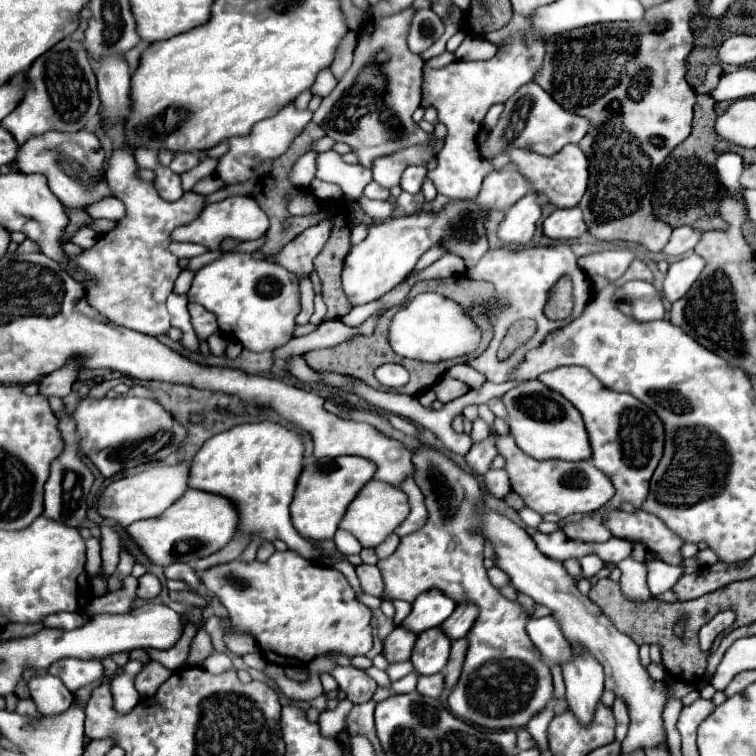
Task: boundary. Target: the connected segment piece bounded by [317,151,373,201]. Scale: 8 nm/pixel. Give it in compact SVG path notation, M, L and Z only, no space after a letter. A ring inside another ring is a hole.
M327 151L319 155L317 177L341 185L343 193L353 201L357 201L363 195L363 189L373 181L371 169L363 165L345 163L337 151Z

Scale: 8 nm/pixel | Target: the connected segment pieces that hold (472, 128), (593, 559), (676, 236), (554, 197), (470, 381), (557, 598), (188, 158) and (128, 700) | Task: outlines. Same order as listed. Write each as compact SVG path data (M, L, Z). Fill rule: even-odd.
M513 39L513 41L507 41L505 45L501 45L497 55L489 61L453 61L449 65L441 67L441 69L425 69L423 71L423 87L421 87L423 89L423 99L421 99L421 105L433 105L439 113L439 119L445 123L447 129L445 145L443 145L441 153L437 155L437 167L427 173L427 177L435 183L437 193L441 193L449 199L475 199L479 195L479 189L481 189L481 183L483 183L485 175L489 171L493 171L491 162L479 155L479 147L477 139L475 139L477 133L483 127L485 113L489 111L491 105L505 103L521 85L529 83L535 77L535 73L541 67L543 55L545 55L543 51L545 51L545 47L543 47L541 41L527 47L525 39Z
M587 555L587 557L583 557L579 563L581 563L581 569L583 569L583 577L587 577L587 579L593 577L593 575L595 575L599 569L603 569L603 565L605 565L603 559L599 559L597 555Z
M689 225L677 227L677 229L673 231L673 235L671 235L671 241L665 245L663 253L675 255L675 257L685 255L685 253L689 253L689 251L695 247L695 243L699 243L701 235L703 235L703 233L701 233L699 229L695 229L695 227L689 227Z
M571 143L571 145L563 147L559 153L551 155L551 157L545 157L545 155L527 151L527 149L515 149L515 151L509 151L509 155L511 155L511 161L517 163L517 167L527 175L529 183L533 185L533 189L537 193L545 195L553 205L557 205L561 209L577 205L579 199L587 191L587 183L589 183L589 161L583 155L583 151L581 151L579 145ZM521 159L525 159L525 161L521 161Z
M457 364L457 366L451 367L447 374L454 379L464 381L472 388L479 388L486 381L485 376L465 364Z
M487 509L481 511L483 521L483 535L495 545L497 553L497 565L511 577L511 585L517 591L523 591L525 595L533 597L539 605L545 605L553 611L553 617L559 621L561 631L571 645L579 647L583 645L605 669L605 687L611 689L617 697L625 699L629 711L631 711L631 725L625 741L621 743L623 753L629 753L633 749L653 747L665 743L665 727L663 727L663 705L669 697L681 697L693 691L689 683L677 681L675 689L669 691L665 683L653 681L647 673L647 669L639 663L639 647L633 639L629 639L625 633L617 631L615 625L601 613L601 609L585 595L579 593L575 587L575 579L565 571L563 563L545 557L533 543L533 539L523 531L519 525L509 521L507 517Z
M179 153L179 155L171 161L169 169L171 169L171 171L175 171L177 175L181 175L181 173L185 173L185 171L193 169L197 163L199 163L197 153Z
M129 661L123 671L111 679L111 689L115 697L115 709L119 713L129 713L139 703L139 693L135 689L135 675L141 671L139 661Z

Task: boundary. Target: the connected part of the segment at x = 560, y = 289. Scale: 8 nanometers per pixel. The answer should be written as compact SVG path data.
M561 277L555 287L551 289L551 295L545 305L545 315L549 319L567 319L573 309L573 285L569 277Z

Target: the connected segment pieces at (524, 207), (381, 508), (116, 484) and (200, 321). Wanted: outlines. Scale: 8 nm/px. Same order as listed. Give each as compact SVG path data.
M531 191L509 207L503 223L499 225L497 235L511 247L527 245L527 241L531 241L535 233L539 219L541 219L541 205L537 201L537 193Z
M369 481L359 491L355 501L349 505L341 521L341 529L353 533L363 547L377 547L399 527L399 523L403 523L407 515L409 515L409 503L401 487L395 487L391 483L381 483L381 481Z
M189 463L177 465L153 465L141 473L115 479L109 483L99 497L99 515L115 521L121 527L127 527L135 521L159 517L167 507L171 507L183 493L189 489Z
M195 303L189 305L189 313L191 313L191 325L199 339L207 341L209 335L217 333L217 317L213 313L205 311L201 305L195 305Z

